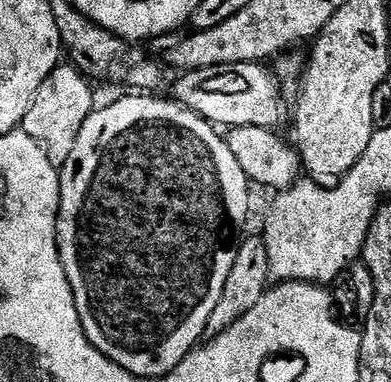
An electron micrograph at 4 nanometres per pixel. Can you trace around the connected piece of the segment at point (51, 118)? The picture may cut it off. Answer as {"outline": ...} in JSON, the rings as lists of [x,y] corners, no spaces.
{"outline":[[[61,64],[42,80],[42,88],[34,96],[30,108],[26,112],[22,129],[26,136],[30,136],[46,152],[50,164],[57,168],[70,160],[70,152],[74,152],[74,144],[78,140],[78,132],[82,132],[82,124],[91,116],[94,103],[92,103],[92,86],[86,75],[71,64]]]}

